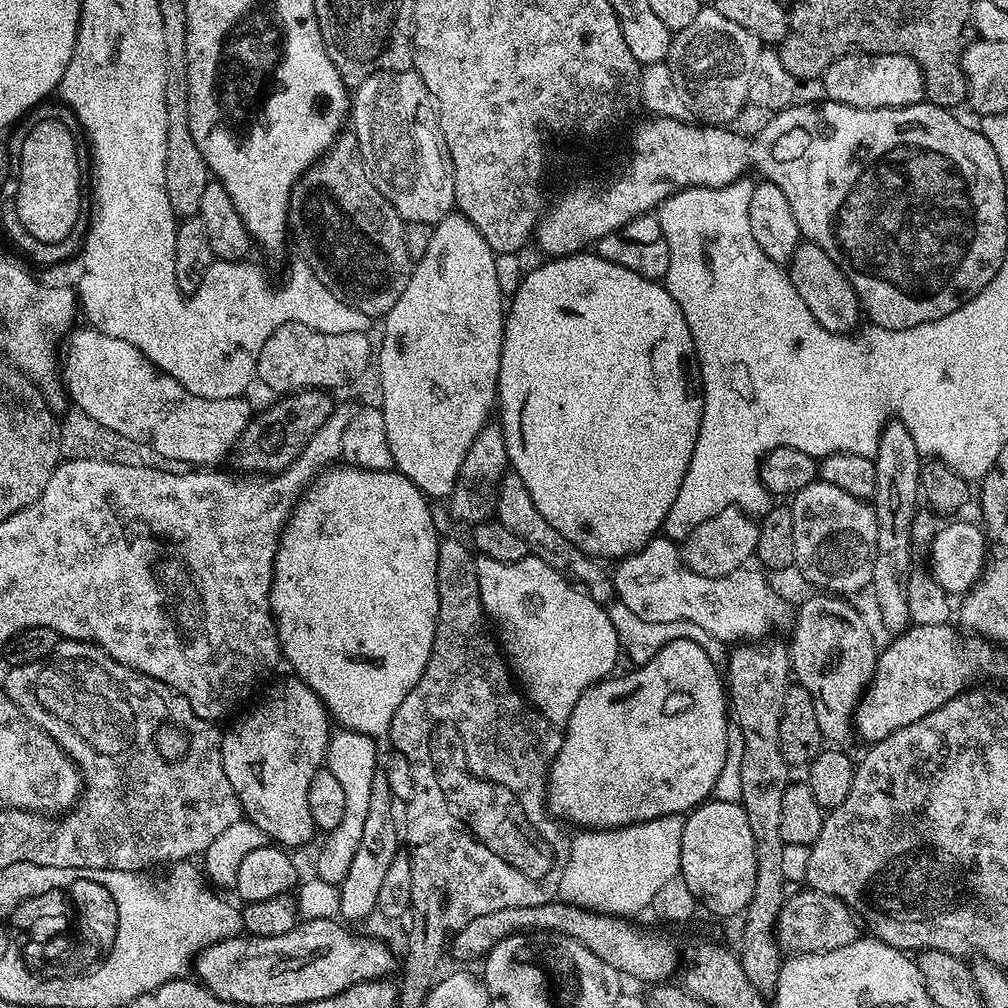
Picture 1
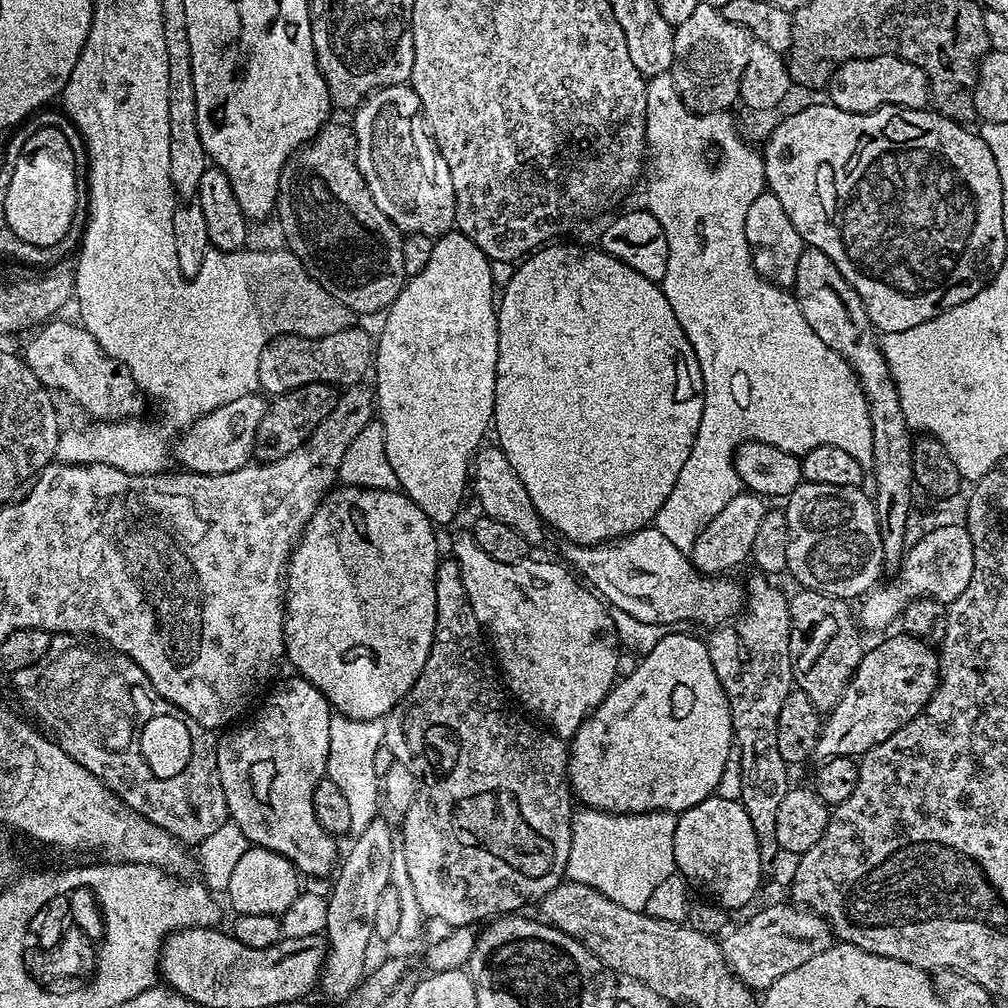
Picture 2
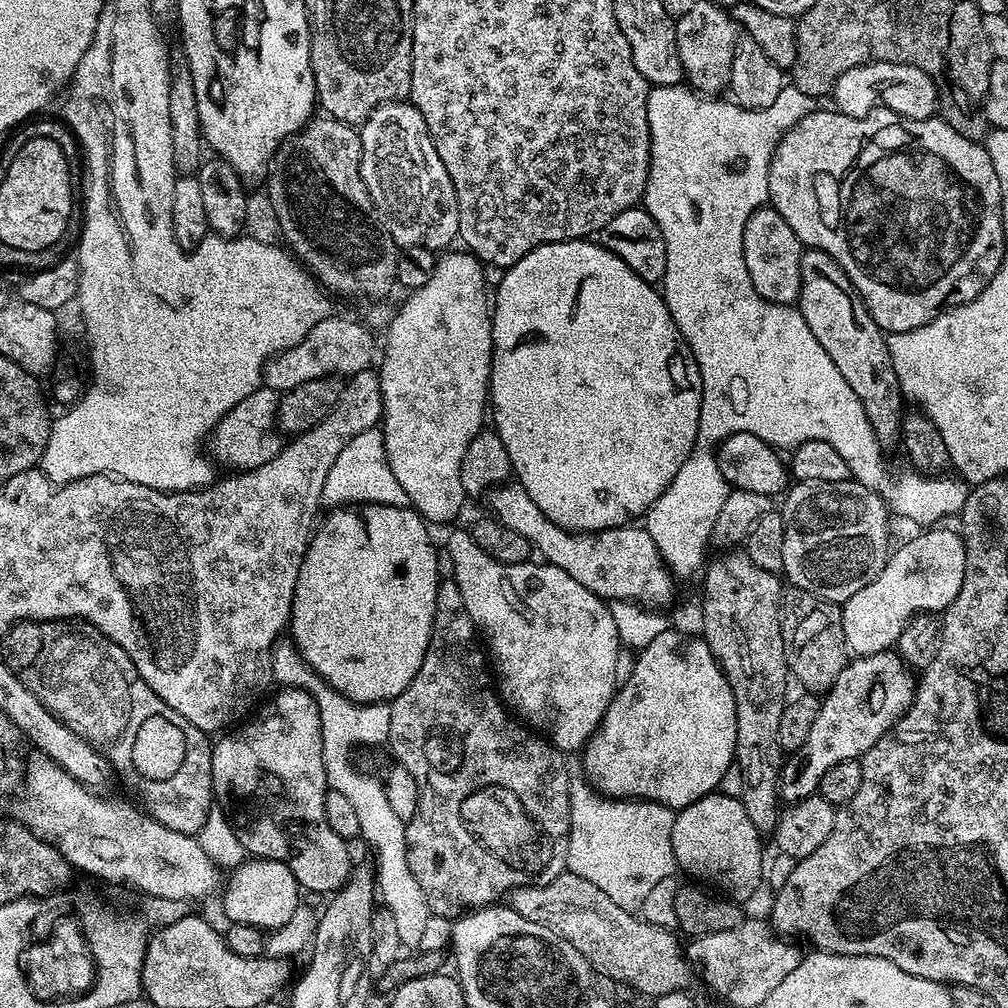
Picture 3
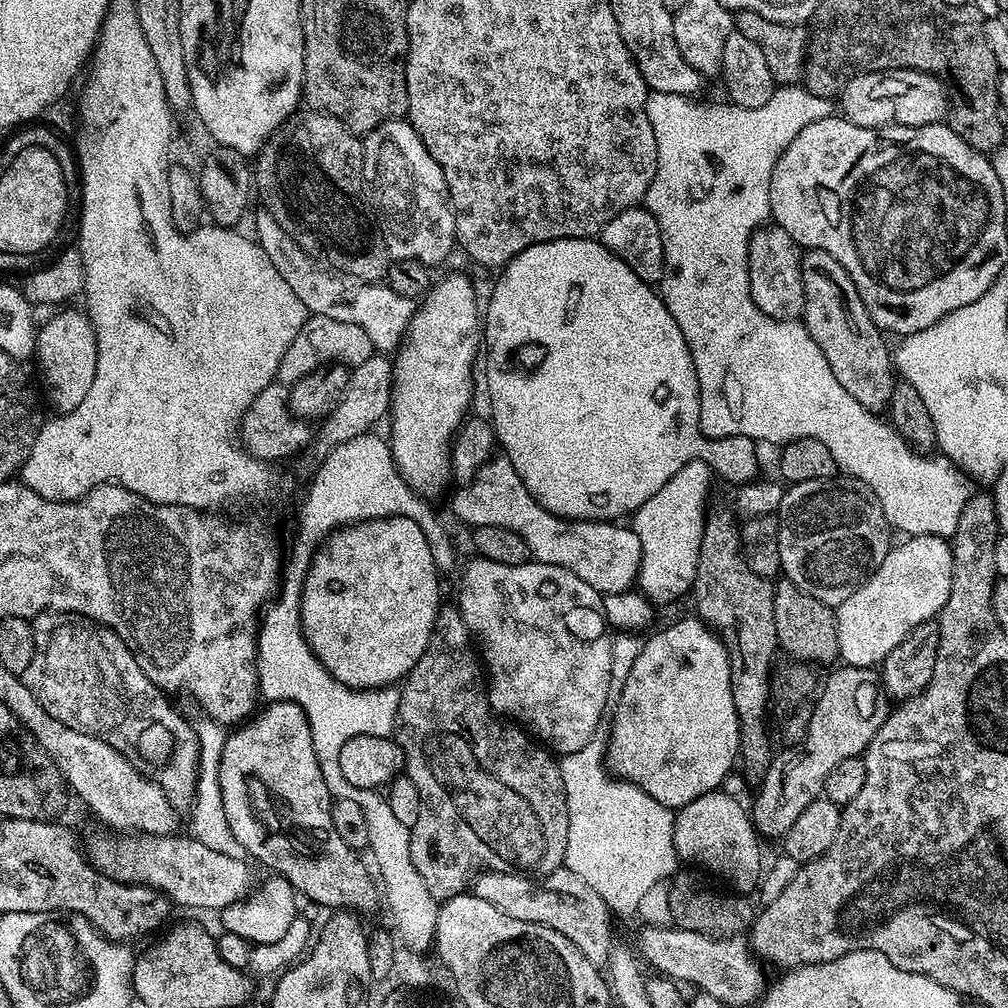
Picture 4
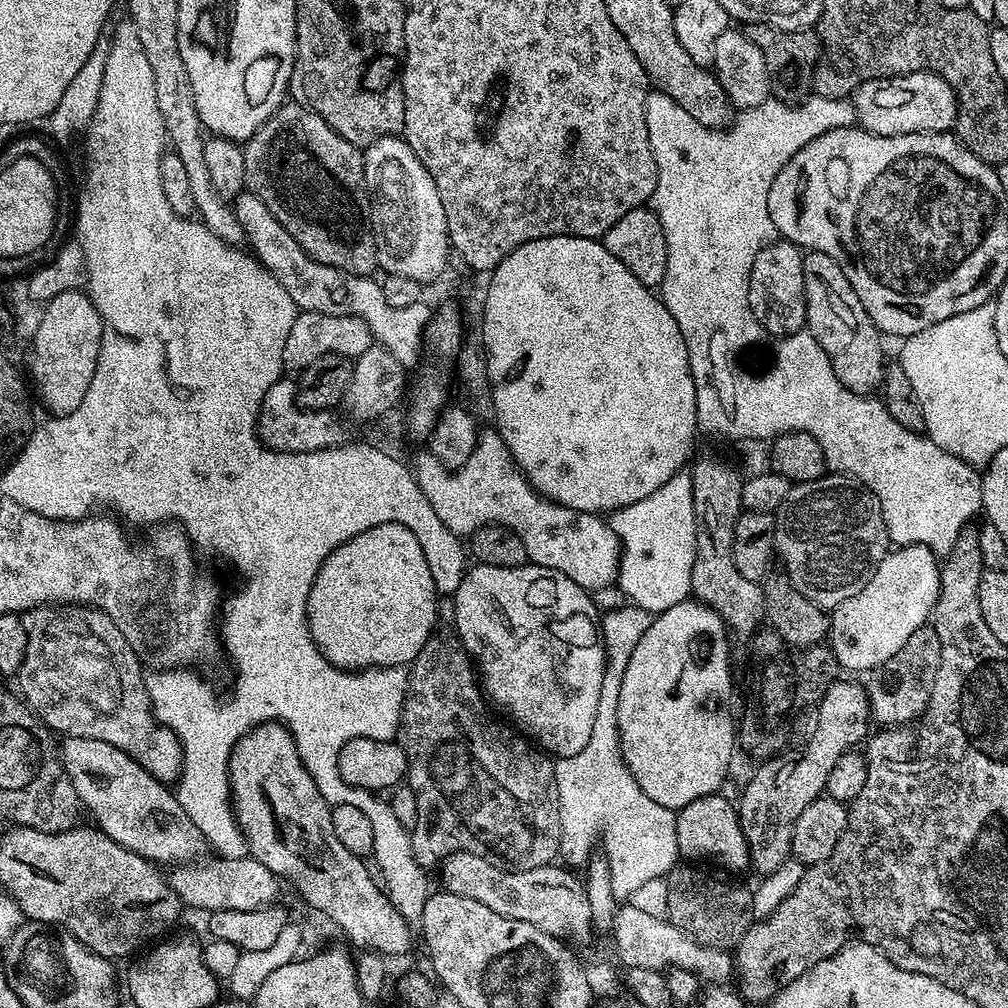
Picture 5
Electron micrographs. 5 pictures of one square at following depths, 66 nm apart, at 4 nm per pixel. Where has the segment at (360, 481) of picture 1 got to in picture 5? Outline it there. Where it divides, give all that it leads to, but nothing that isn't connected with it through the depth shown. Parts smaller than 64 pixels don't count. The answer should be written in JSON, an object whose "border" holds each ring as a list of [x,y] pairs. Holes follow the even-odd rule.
{"border":[[[372,528],[350,538],[322,562],[314,586],[310,586],[310,634],[322,655],[345,670],[411,665],[434,632],[428,624],[428,600],[376,600],[380,576],[384,576],[384,588],[396,588],[396,580],[408,576],[408,568],[400,568],[400,564],[384,564],[384,572],[380,572],[376,548],[380,544],[376,544],[376,531]]]}

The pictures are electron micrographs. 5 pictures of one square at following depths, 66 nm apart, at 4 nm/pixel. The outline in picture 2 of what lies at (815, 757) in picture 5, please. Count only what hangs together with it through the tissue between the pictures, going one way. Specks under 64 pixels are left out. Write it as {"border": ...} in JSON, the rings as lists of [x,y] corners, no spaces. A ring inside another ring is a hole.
{"border":[[[899,634],[900,636],[885,635],[881,644],[876,644],[865,651],[852,671],[852,677],[844,687],[844,692],[838,702],[832,707],[831,712],[823,717],[820,726],[820,736],[816,739],[815,755],[820,758],[829,756],[863,757],[874,746],[886,742],[890,734],[902,730],[906,722],[910,722],[928,705],[928,700],[936,693],[940,661],[938,652],[929,641],[920,639],[919,636]]]}

